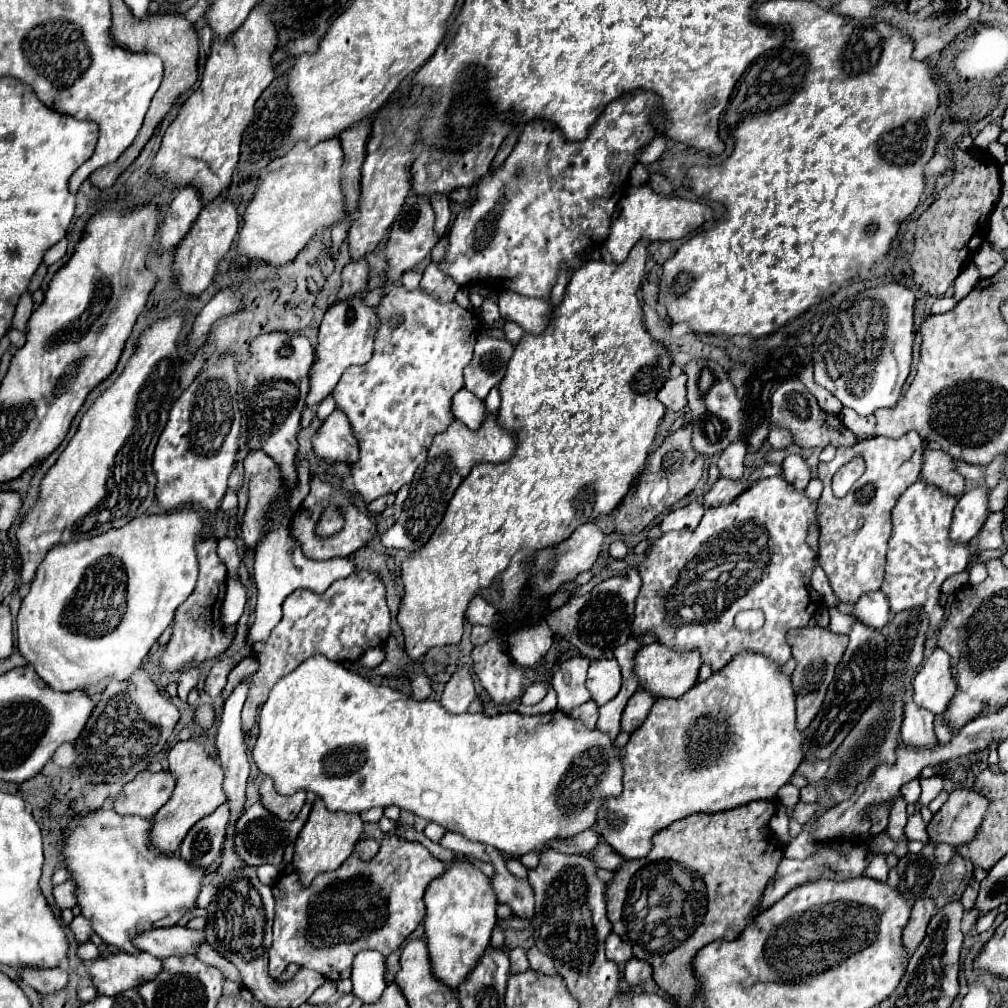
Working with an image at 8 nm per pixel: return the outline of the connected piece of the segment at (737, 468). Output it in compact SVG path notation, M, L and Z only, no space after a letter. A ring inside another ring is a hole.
M742 441L728 445L718 459L720 477L728 477L728 479L742 477L744 475L744 453L746 453L746 445Z

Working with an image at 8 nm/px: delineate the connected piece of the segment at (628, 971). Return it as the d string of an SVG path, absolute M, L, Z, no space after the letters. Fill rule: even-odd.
M630 959L626 963L624 969L624 981L628 987L636 987L638 983L644 983L646 979L652 977L652 967L646 961L638 961L638 959Z

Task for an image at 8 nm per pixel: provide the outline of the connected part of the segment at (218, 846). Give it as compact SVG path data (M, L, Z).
M226 803L206 819L200 819L184 837L180 845L180 857L194 867L210 867L222 853L228 819L230 807Z

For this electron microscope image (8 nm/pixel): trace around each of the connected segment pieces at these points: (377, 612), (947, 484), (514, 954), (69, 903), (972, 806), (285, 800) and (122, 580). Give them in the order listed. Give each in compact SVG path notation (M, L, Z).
M370 571L352 573L350 577L340 579L322 595L298 589L286 597L282 609L284 617L272 629L268 641L254 645L254 657L260 663L260 671L250 677L252 687L242 711L244 733L254 727L258 709L266 701L274 683L294 671L304 659L322 653L336 661L356 661L366 649L384 645L390 635L390 611L384 599L384 585L376 573Z
M930 451L924 453L922 463L922 479L938 485L944 493L960 497L966 491L966 479L956 471L954 459L944 451Z
M516 947L510 951L510 973L522 973L530 967L528 957L526 957L526 949Z
M66 881L66 883L62 883L62 885L56 885L56 887L54 887L54 897L56 897L58 907L60 907L60 909L66 909L66 907L72 909L72 907L78 903L76 891L78 891L78 887L76 887L74 881Z
M958 787L948 795L948 801L934 813L928 823L930 843L946 843L958 849L964 843L970 843L976 837L978 827L982 825L990 799L980 795L974 787Z
M266 777L260 785L260 799L262 799L264 807L270 813L274 813L278 819L292 821L300 813L304 801L306 801L306 793L298 791L294 795L280 795L274 789L274 781L270 781L270 777Z
M194 509L142 515L120 529L98 537L58 545L40 563L18 619L18 649L34 671L56 691L76 691L96 685L104 677L128 679L144 661L150 647L172 623L182 601L196 585L196 543L204 537L204 521Z

